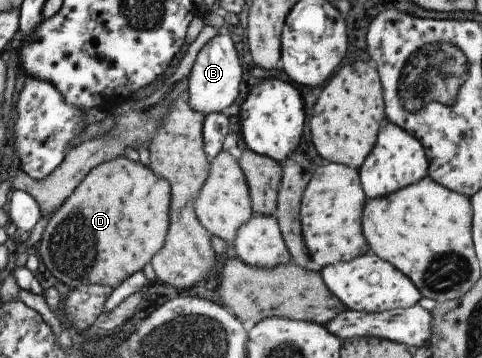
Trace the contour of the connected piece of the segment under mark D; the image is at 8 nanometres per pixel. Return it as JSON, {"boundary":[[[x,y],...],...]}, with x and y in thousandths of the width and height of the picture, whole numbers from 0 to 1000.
{"boundary":[[[239,439],[193,466],[131,570],[106,601],[71,698],[83,740],[143,810],[160,796],[222,796],[239,807],[263,774],[293,757],[313,712],[334,696],[342,645],[351,634],[353,520],[342,500],[317,489],[301,461]]]}

